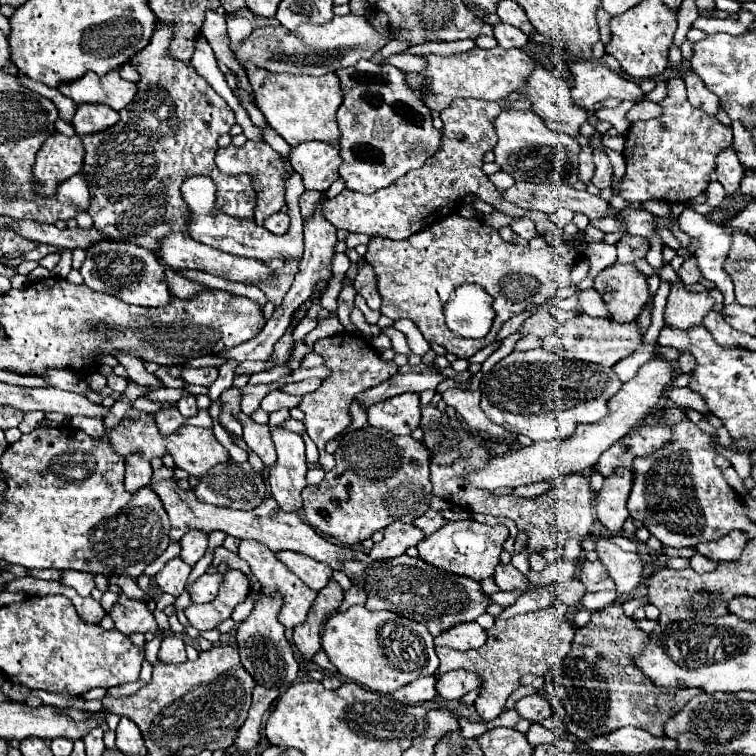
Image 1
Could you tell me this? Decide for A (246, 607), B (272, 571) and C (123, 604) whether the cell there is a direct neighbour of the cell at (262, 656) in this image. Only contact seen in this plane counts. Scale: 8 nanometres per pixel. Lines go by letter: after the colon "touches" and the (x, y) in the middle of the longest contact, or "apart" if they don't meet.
A: touches (248, 615)
B: touches (279, 608)
C: apart

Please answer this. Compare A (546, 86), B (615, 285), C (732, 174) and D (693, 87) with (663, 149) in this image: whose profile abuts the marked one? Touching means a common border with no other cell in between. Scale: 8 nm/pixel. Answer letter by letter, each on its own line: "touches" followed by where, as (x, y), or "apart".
A: apart
B: apart
C: touches (717, 156)
D: touches (691, 103)

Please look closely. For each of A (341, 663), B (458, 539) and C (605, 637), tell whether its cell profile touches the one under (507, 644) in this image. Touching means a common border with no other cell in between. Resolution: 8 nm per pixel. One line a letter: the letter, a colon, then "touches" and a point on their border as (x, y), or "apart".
A: touches (438, 659)
B: apart
C: touches (564, 655)

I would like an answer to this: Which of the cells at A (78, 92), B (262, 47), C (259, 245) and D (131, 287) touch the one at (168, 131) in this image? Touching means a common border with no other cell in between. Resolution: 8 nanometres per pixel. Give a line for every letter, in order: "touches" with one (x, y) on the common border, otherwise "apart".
A: touches (132, 99)
B: apart
C: touches (214, 200)
D: touches (132, 244)

